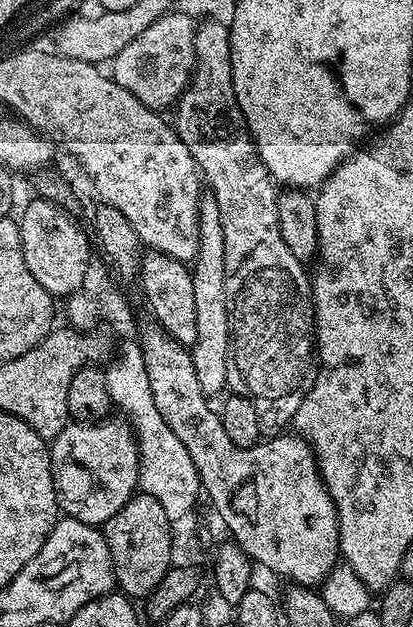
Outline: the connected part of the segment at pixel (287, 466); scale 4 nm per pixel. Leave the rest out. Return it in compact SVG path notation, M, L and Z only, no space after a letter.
M150 318L147 319L147 324L139 323L137 325L136 339L138 345L142 347L142 357L144 358L144 366L148 369L148 382L152 386L152 398L156 398L156 410L160 410L160 418L164 418L164 422L168 422L168 430L172 430L172 434L176 434L176 438L180 438L180 442L184 442L184 450L188 450L188 455L192 457L192 466L196 466L198 471L198 483L201 491L210 499L212 507L218 511L220 519L226 523L226 528L231 532L229 534L232 540L239 545L253 561L255 565L263 564L270 572L275 572L278 576L283 576L291 585L307 585L318 586L321 585L327 575L339 563L340 553L338 550L338 514L336 506L328 494L326 483L322 480L321 474L318 473L318 461L314 458L314 451L310 449L309 444L297 434L274 434L269 438L263 439L261 442L252 445L248 449L241 449L236 446L228 438L227 431L221 425L221 418L219 413L213 408L210 409L208 405L208 398L200 390L200 382L196 379L196 366L192 366L192 358L190 357L190 350L187 345L176 342L176 338L172 338L165 332L158 324L158 321Z

